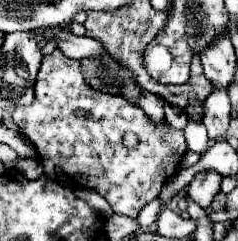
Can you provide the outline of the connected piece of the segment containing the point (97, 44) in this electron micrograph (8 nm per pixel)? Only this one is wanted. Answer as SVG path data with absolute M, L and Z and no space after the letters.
M63 29L55 35L47 35L45 39L57 39L59 41L59 49L63 49L63 53L71 59L83 59L83 57L103 57L107 55L105 47L101 41L93 39L93 37L75 37L69 29Z

